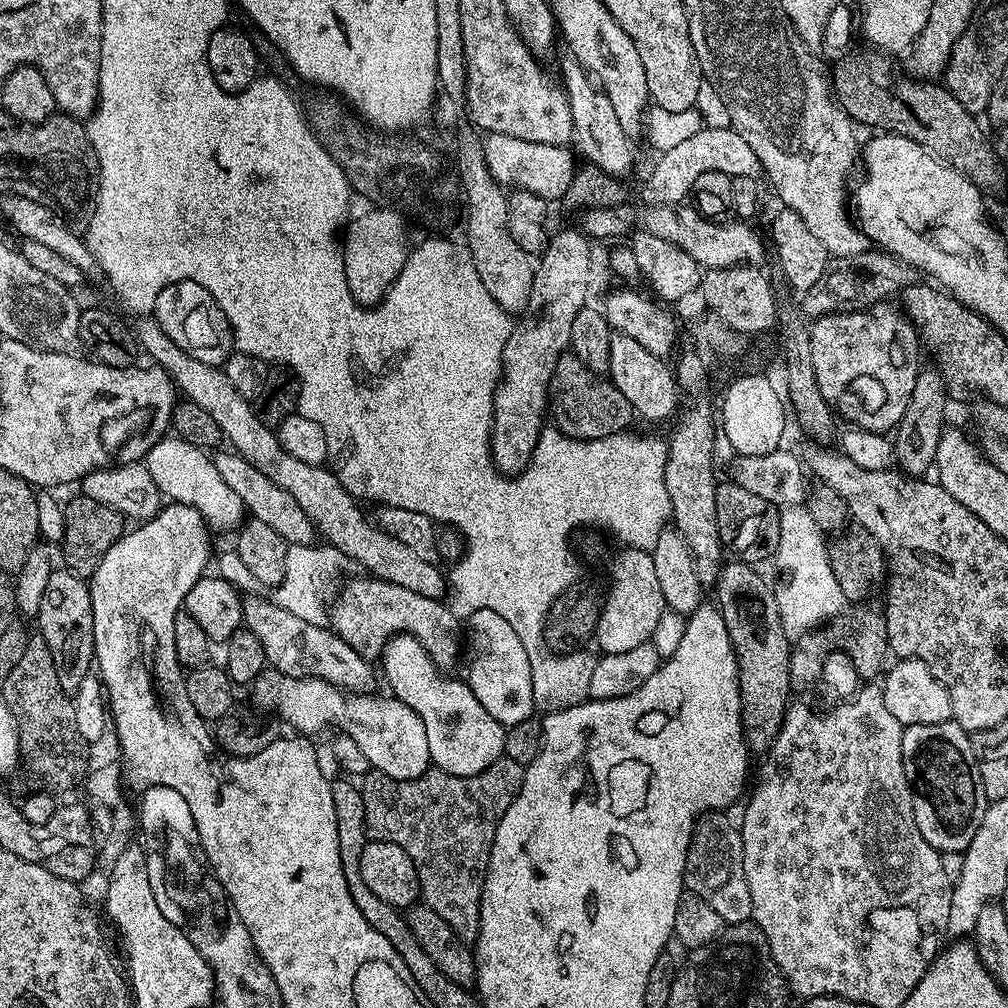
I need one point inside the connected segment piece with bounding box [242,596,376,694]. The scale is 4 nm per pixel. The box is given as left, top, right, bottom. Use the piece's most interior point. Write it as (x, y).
(292, 646)

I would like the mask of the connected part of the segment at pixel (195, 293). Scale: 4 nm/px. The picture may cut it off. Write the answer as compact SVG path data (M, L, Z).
M183 280L166 286L166 290L162 290L156 299L154 319L183 352L198 358L198 362L220 366L234 351L232 330L226 314L211 294L198 286L198 282Z

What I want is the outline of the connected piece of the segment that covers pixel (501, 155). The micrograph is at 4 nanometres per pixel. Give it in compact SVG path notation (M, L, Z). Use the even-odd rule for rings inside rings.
M489 132L483 138L484 161L497 184L512 190L538 194L549 202L564 197L578 167L577 157L567 147L526 142L522 138L510 138L510 134L497 132Z

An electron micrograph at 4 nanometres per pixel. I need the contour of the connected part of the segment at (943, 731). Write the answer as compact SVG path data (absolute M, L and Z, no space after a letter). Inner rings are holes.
M953 719L941 724L907 725L902 734L902 762L906 770L906 778L912 783L914 822L918 822L918 830L922 830L922 838L926 838L926 842L930 842L930 846L934 846L941 854L965 852L978 826L982 826L982 818L990 803L982 790L982 778L974 762L971 735Z

